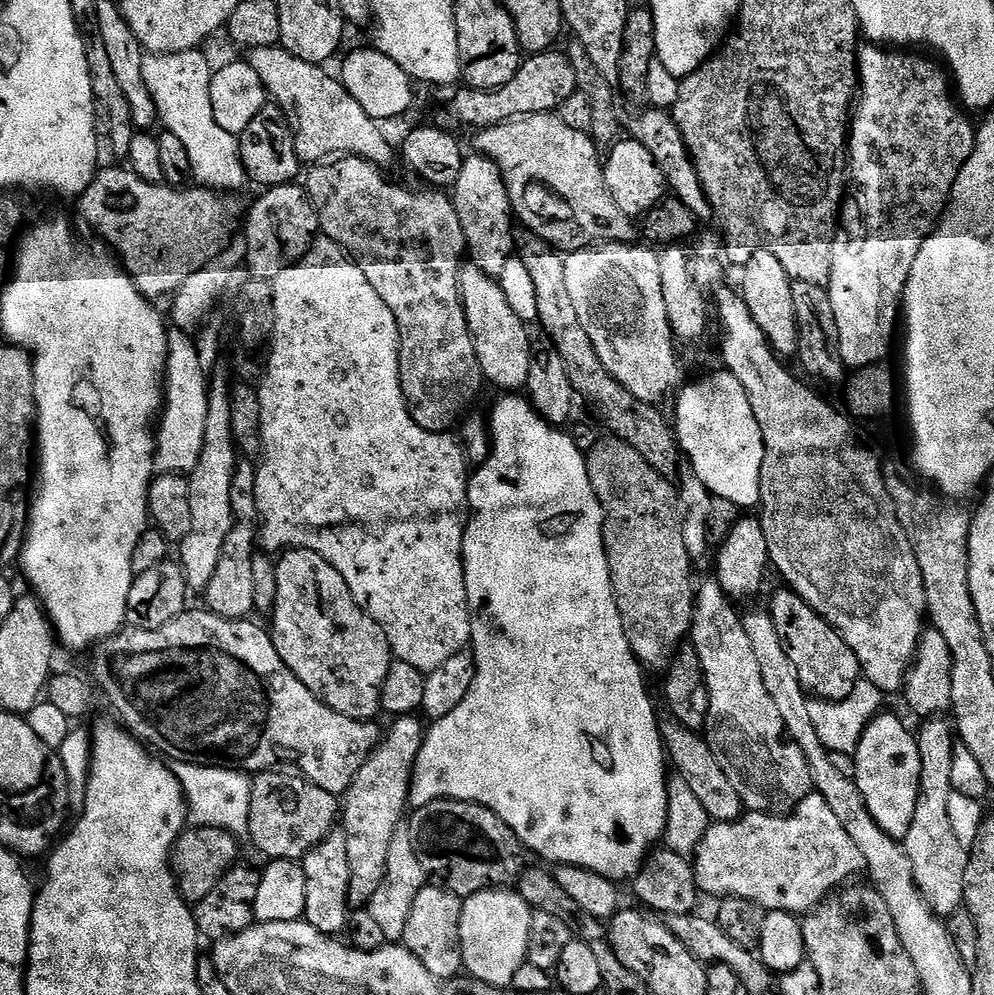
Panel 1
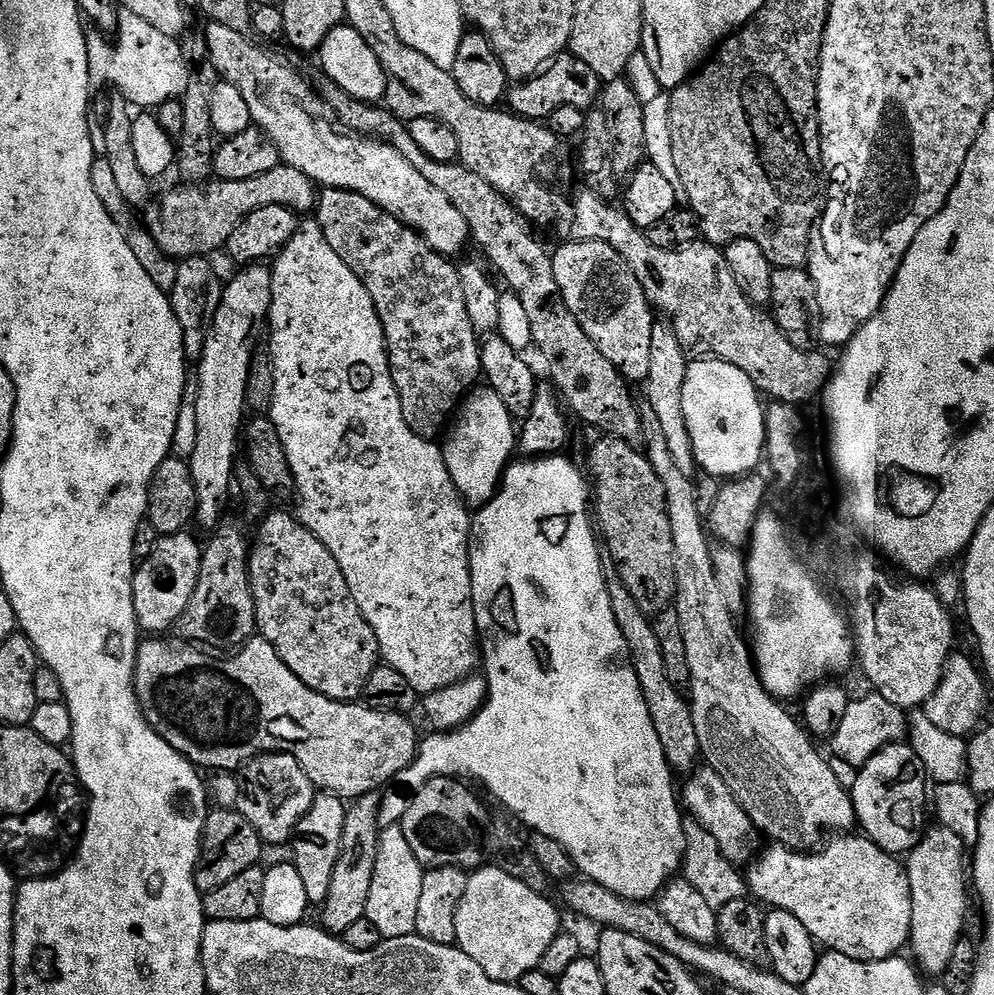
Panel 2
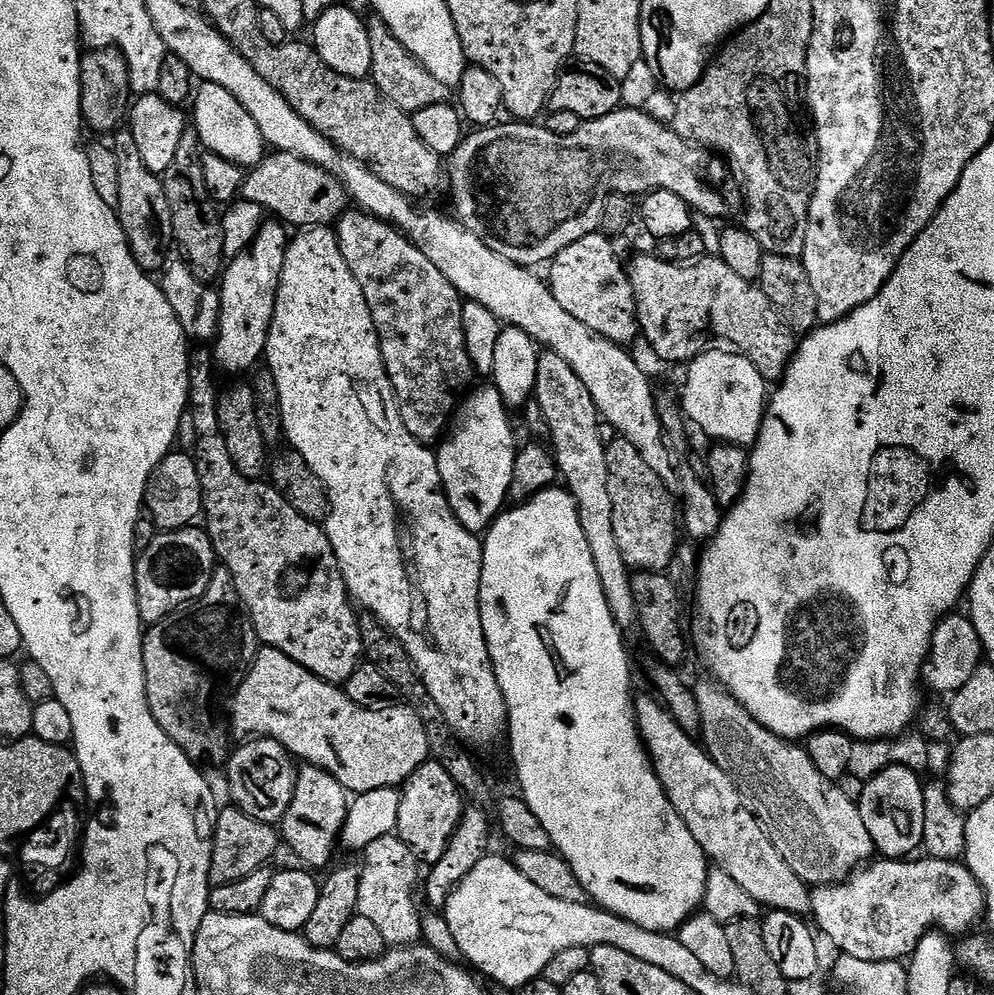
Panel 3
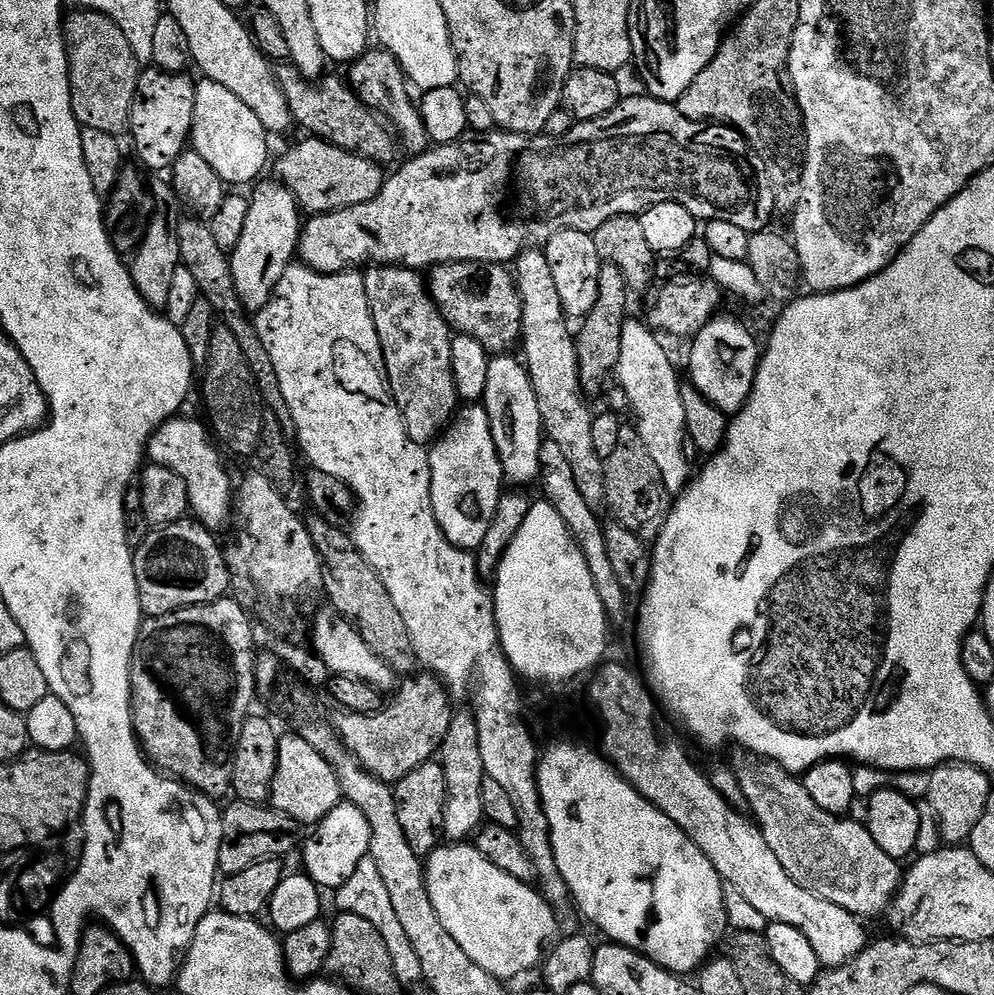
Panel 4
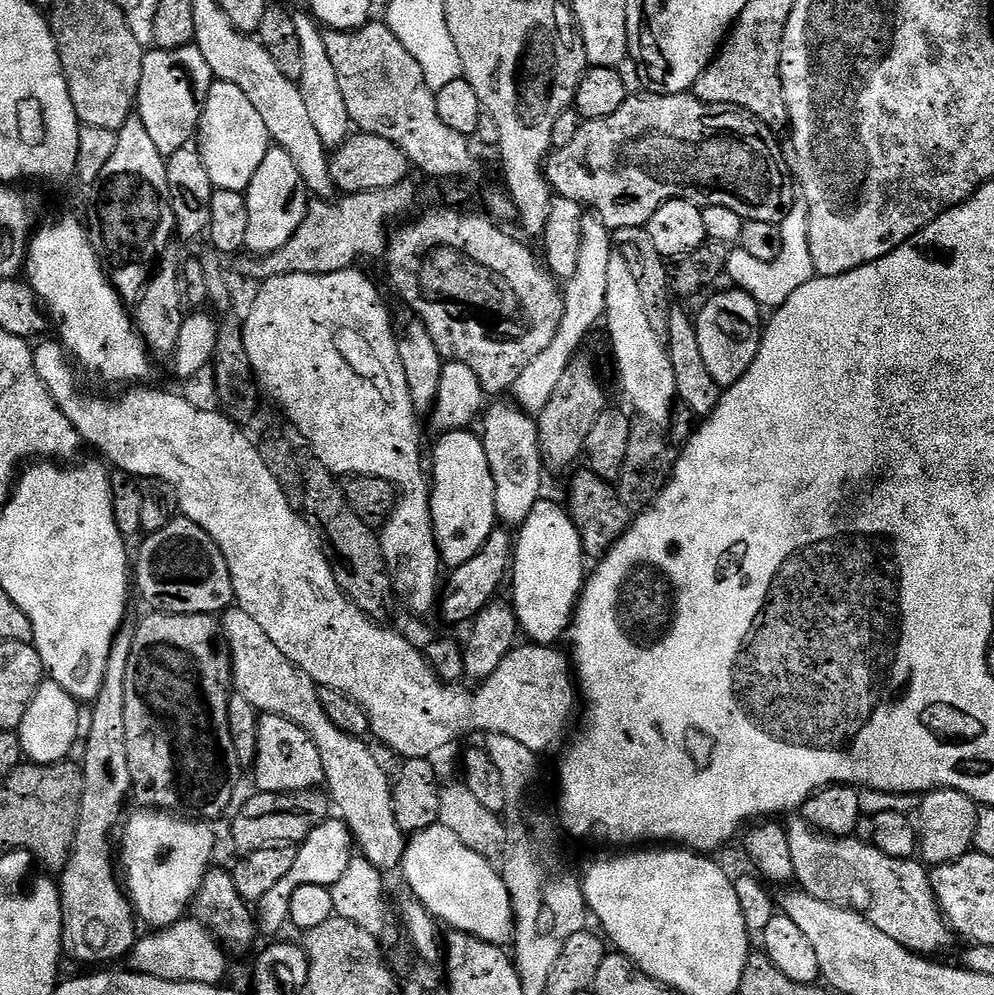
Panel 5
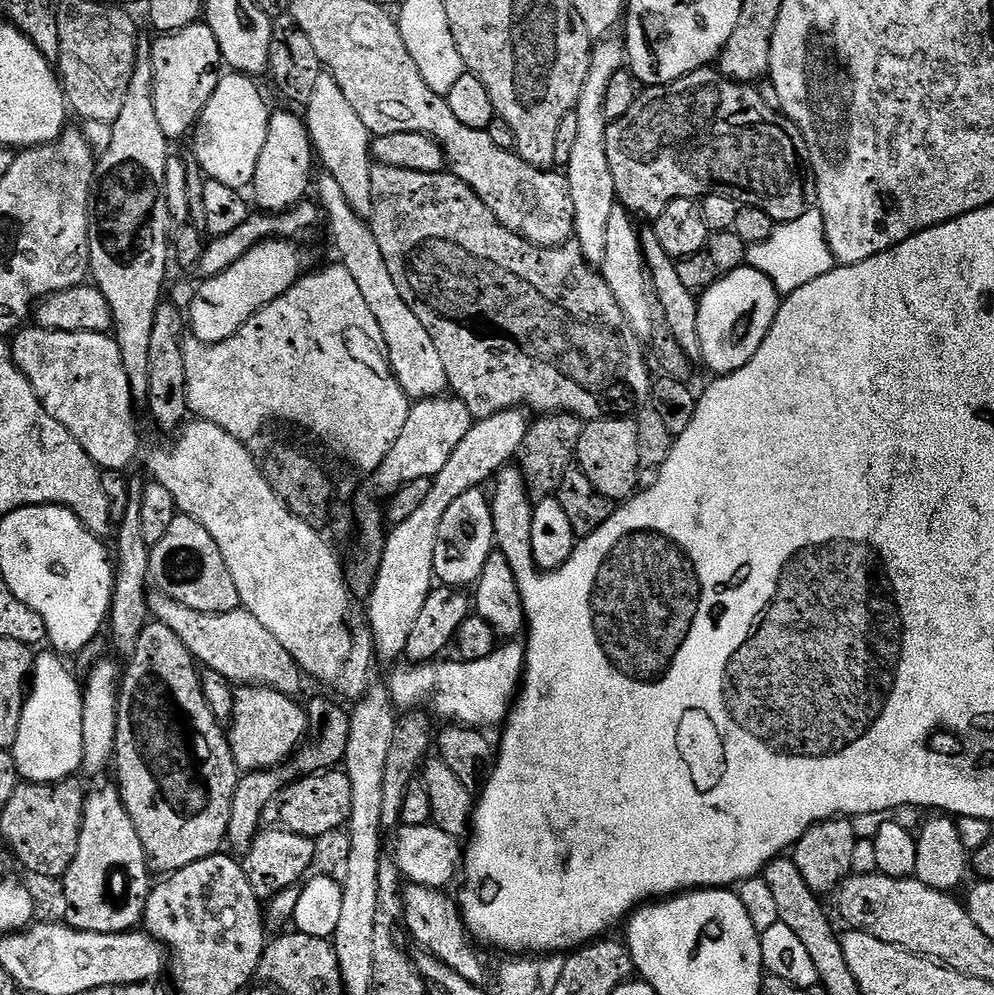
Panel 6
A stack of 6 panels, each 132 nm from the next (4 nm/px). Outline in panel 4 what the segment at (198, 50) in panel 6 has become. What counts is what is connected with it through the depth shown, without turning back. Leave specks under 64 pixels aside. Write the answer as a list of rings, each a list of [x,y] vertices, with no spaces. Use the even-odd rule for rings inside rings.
[[[155,66],[141,71],[132,107],[130,137],[136,143],[137,158],[152,172],[167,173],[189,147],[197,86],[197,81],[190,77],[178,72],[161,72]]]

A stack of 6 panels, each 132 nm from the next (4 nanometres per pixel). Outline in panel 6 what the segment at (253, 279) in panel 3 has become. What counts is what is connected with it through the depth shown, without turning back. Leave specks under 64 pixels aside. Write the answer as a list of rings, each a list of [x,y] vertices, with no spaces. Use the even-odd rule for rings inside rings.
[[[273,111],[268,117],[266,146],[262,146],[262,154],[258,154],[258,170],[254,170],[250,185],[250,192],[256,195],[255,207],[275,214],[287,212],[292,205],[301,203],[314,184],[312,164],[314,168],[312,139],[307,124],[292,112]]]

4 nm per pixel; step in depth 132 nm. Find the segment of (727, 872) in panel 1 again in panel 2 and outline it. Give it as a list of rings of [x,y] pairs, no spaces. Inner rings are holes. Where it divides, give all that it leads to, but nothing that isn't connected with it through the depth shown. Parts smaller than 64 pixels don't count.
[[[856,834],[837,835],[840,836],[837,840],[830,841],[828,845],[825,843],[819,850],[809,852],[795,848],[768,846],[772,848],[766,849],[765,852],[763,849],[763,851],[747,865],[746,879],[748,882],[748,891],[761,905],[767,906],[772,910],[785,912],[786,914],[794,914],[794,918],[798,918],[798,922],[802,922],[802,926],[806,926],[806,930],[812,935],[812,939],[816,941],[817,945],[823,946],[825,949],[837,952],[838,954],[844,954],[847,958],[856,960],[889,959],[901,951],[900,947],[902,947],[903,944],[905,947],[905,945],[909,943],[912,934],[912,895],[910,894],[908,870],[901,861],[900,864],[896,861],[899,859],[897,859],[893,853],[882,850],[873,840],[869,840],[867,836],[863,834],[857,834],[857,836],[852,835]]]

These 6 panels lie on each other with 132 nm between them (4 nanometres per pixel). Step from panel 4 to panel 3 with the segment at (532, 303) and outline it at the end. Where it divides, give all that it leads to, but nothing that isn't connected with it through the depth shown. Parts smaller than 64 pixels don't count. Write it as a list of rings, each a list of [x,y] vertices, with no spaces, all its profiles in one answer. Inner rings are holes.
[[[547,350],[541,351],[538,358],[538,374],[536,375],[536,390],[534,403],[542,406],[542,417],[550,428],[550,447],[556,457],[556,471],[563,487],[574,498],[578,510],[578,522],[582,522],[582,534],[586,534],[586,543],[590,545],[590,554],[594,554],[594,566],[598,569],[598,578],[602,582],[602,590],[606,594],[606,602],[610,606],[610,614],[615,618],[616,625],[622,630],[635,629],[636,603],[632,590],[633,573],[627,562],[622,558],[622,550],[618,550],[618,538],[614,538],[614,502],[610,502],[610,486],[606,474],[606,445],[598,438],[600,413],[594,406],[594,398],[590,398],[590,390],[582,386],[582,378],[574,374],[574,370],[558,354]]]

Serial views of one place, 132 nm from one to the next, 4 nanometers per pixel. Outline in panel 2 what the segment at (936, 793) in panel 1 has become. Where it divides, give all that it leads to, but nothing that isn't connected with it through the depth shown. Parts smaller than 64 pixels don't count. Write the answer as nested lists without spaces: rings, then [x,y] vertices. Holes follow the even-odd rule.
[[[941,826],[930,829],[917,844],[915,841],[914,847],[907,853],[906,867],[912,895],[910,949],[916,955],[914,960],[921,973],[943,977],[950,966],[954,946],[958,946],[965,935],[964,915],[968,912],[970,884],[966,879],[964,853],[966,847],[963,841],[952,830]]]

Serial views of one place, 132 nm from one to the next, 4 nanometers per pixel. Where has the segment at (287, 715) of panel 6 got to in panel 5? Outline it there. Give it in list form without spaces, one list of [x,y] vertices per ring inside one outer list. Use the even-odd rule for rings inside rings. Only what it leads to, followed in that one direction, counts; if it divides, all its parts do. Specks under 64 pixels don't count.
[[[261,715],[258,750],[256,751],[256,788],[262,792],[310,792],[324,782],[322,754],[300,725],[281,716]]]

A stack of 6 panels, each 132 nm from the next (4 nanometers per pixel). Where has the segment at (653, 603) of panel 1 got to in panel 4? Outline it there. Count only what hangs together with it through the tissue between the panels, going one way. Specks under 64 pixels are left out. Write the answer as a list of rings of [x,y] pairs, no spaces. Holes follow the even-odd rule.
[[[621,427],[618,446],[614,446],[614,454],[605,459],[604,477],[606,504],[616,515],[613,516],[615,523],[626,526],[626,530],[642,538],[655,538],[668,521],[670,494],[666,482],[662,482],[662,474],[658,474],[658,466],[654,466],[654,458],[650,458],[650,450],[646,450],[635,427]]]

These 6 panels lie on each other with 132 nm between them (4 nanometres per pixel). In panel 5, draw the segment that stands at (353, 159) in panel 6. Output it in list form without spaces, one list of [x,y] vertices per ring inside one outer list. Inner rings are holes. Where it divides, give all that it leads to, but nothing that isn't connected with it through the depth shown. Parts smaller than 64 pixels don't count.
[[[297,11],[294,15],[294,30],[298,30],[298,44],[302,46],[302,78],[298,82],[302,102],[306,106],[306,111],[310,113],[322,142],[329,150],[335,150],[348,139],[354,125],[346,110],[342,90],[338,86],[338,73],[334,70],[334,62],[330,62],[330,54],[326,54],[326,42],[321,25],[315,16],[304,12]]]

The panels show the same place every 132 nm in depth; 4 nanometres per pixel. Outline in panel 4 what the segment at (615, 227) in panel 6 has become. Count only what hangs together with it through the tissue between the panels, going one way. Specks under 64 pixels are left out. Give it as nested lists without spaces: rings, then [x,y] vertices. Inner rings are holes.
[[[628,318],[624,322],[621,342],[621,358],[615,368],[615,375],[620,375],[622,395],[627,407],[632,407],[636,415],[634,427],[642,438],[646,450],[650,450],[650,458],[654,458],[654,466],[658,466],[658,474],[662,474],[662,482],[666,482],[666,490],[669,494],[679,494],[688,487],[694,476],[693,465],[686,458],[683,450],[683,440],[686,435],[686,410],[682,410],[682,394],[680,393],[681,377],[676,377],[676,368],[668,357],[666,349],[660,345],[661,337],[653,329],[649,328],[643,319],[633,320]]]

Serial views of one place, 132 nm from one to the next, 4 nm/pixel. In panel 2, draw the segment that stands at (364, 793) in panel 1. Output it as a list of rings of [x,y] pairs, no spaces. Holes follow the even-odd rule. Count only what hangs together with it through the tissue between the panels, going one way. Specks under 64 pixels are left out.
[[[371,792],[359,796],[347,805],[346,826],[342,826],[342,850],[338,854],[338,866],[330,882],[330,894],[319,909],[324,931],[333,936],[343,937],[354,922],[366,917],[366,902],[370,898],[370,886],[374,882],[374,862],[378,862],[378,842],[380,841],[380,796]]]

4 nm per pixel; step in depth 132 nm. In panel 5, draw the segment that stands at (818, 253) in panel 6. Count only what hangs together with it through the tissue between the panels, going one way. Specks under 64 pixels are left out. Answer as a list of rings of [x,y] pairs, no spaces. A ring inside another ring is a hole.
[[[798,198],[792,203],[790,214],[780,225],[782,230],[782,254],[774,258],[774,262],[762,262],[759,258],[753,258],[739,250],[728,253],[728,267],[726,269],[727,279],[732,279],[737,289],[760,305],[764,310],[775,310],[780,308],[798,290],[798,286],[806,286],[816,276],[814,270],[814,258],[810,258],[810,226],[808,225],[808,204],[803,198]]]

